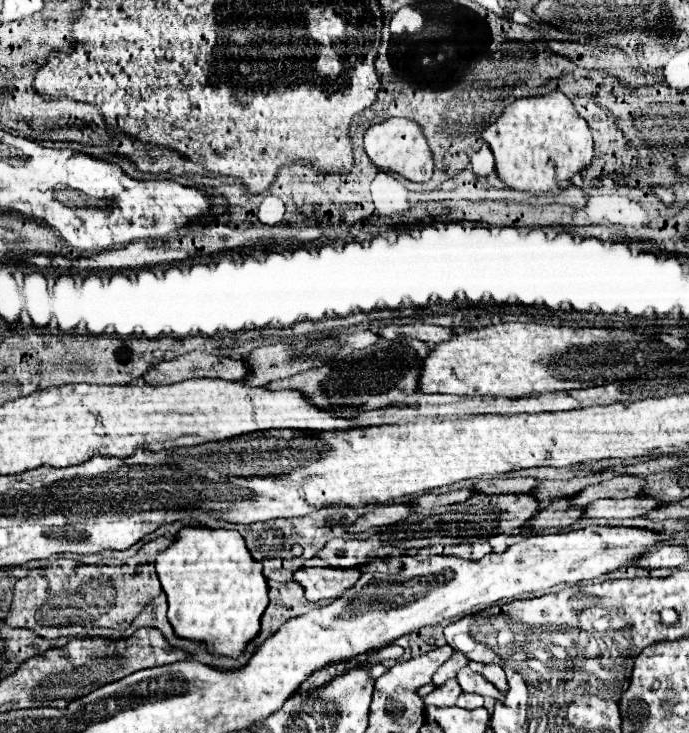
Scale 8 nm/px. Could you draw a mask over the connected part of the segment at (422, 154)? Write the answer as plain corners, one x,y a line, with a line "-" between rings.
391,118
383,124
373,124
365,132
365,154
369,160
377,166
381,172
393,172
403,176
403,170
409,170
409,176
405,172
403,178
411,182
427,182
433,174
433,154
427,146
427,140
421,132
421,128
407,120
407,118

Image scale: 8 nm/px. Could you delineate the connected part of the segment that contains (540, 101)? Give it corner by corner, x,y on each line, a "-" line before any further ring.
551,92
547,96
519,98
505,108
497,122
483,128
483,140
491,148
497,164
497,176
505,182
505,188
523,190
531,196
557,194
559,188
567,188
575,174
581,174
593,160
593,138
587,122
575,112
571,100
563,92

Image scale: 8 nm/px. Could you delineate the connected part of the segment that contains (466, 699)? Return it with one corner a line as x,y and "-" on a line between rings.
461,694
455,704
461,706
461,708
467,708
467,710
473,710
473,708
483,706
483,698
481,696
471,696
471,694

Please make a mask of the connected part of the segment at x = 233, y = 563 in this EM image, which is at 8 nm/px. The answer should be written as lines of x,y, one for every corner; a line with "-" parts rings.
181,528
177,540
157,556
157,574
169,602
169,624
175,636
205,644
209,654
239,658
247,644
257,638
261,630
261,616
269,606
267,580
261,572
261,562
255,562
237,530
209,530
209,528

